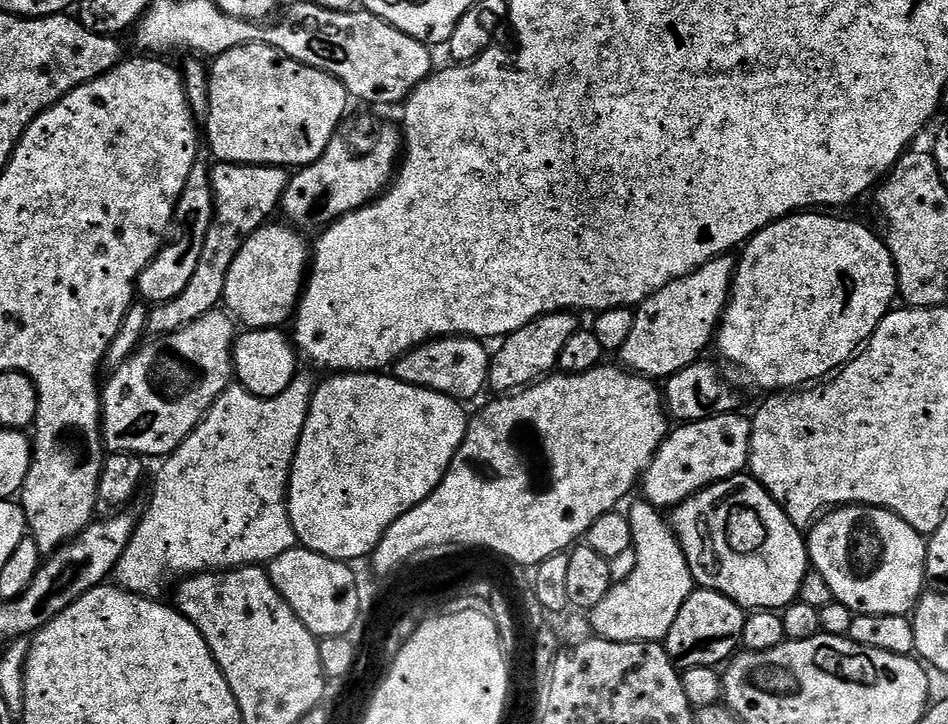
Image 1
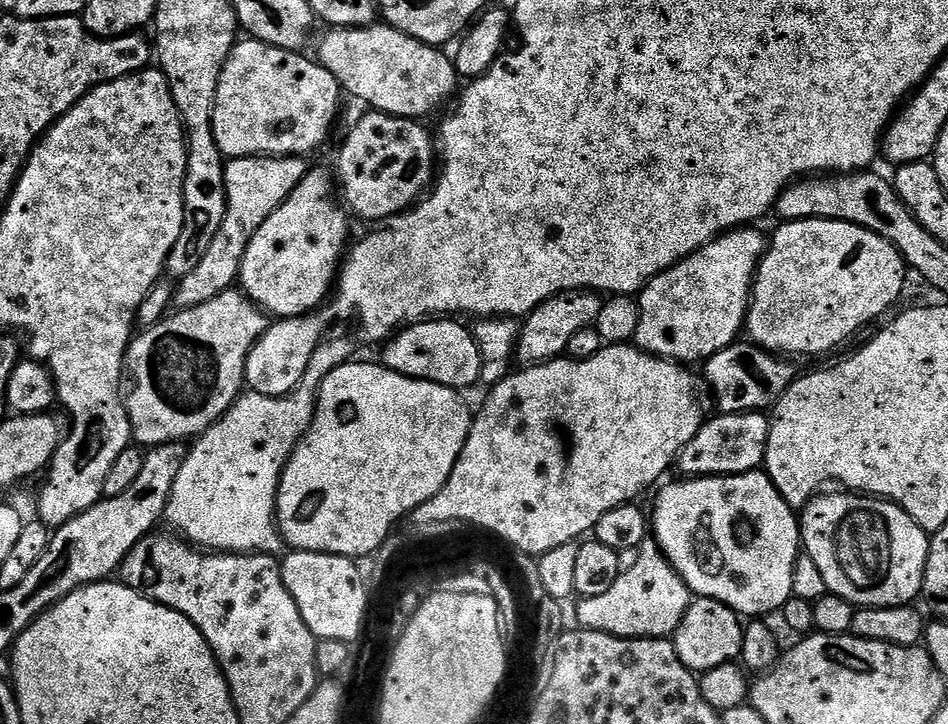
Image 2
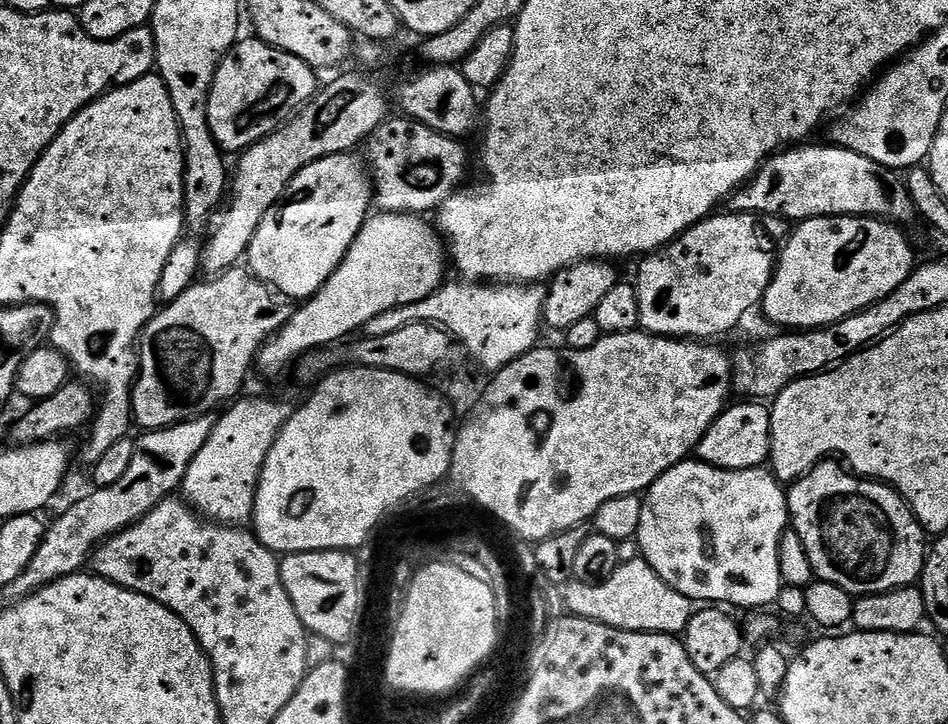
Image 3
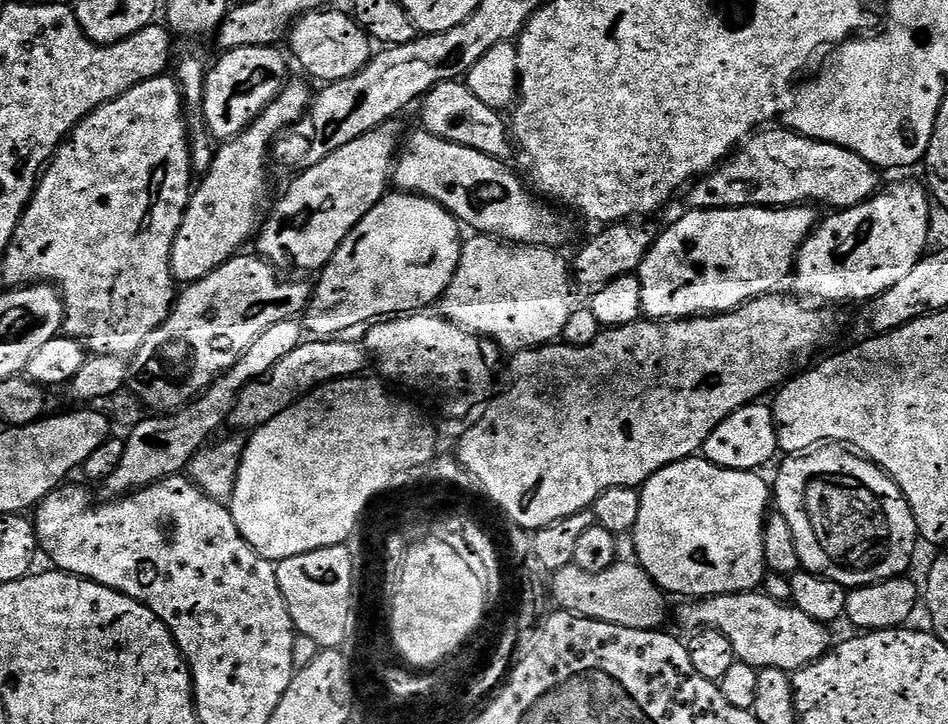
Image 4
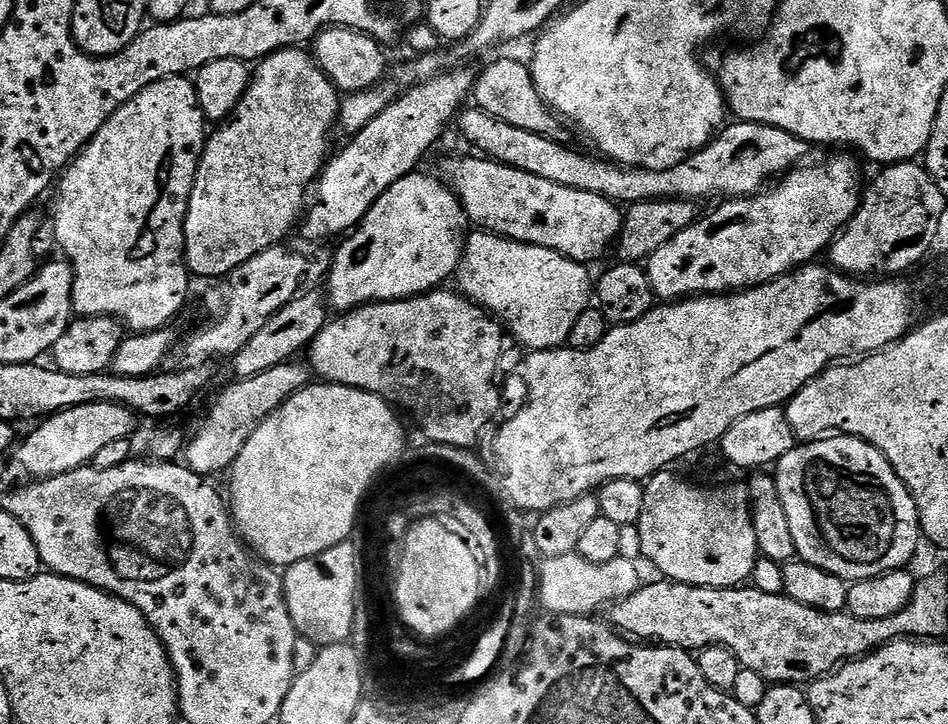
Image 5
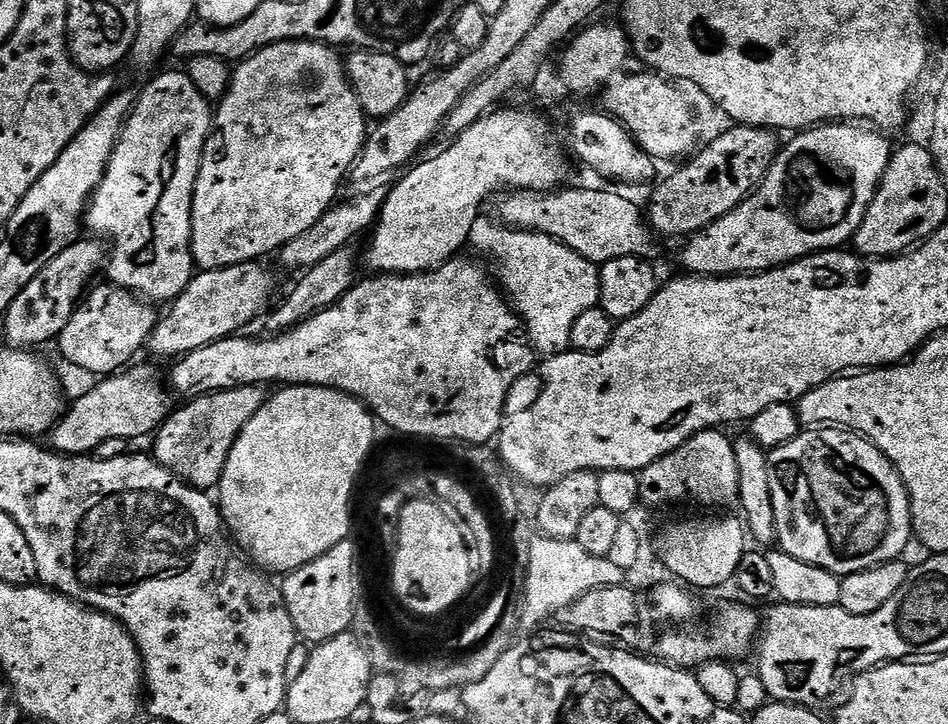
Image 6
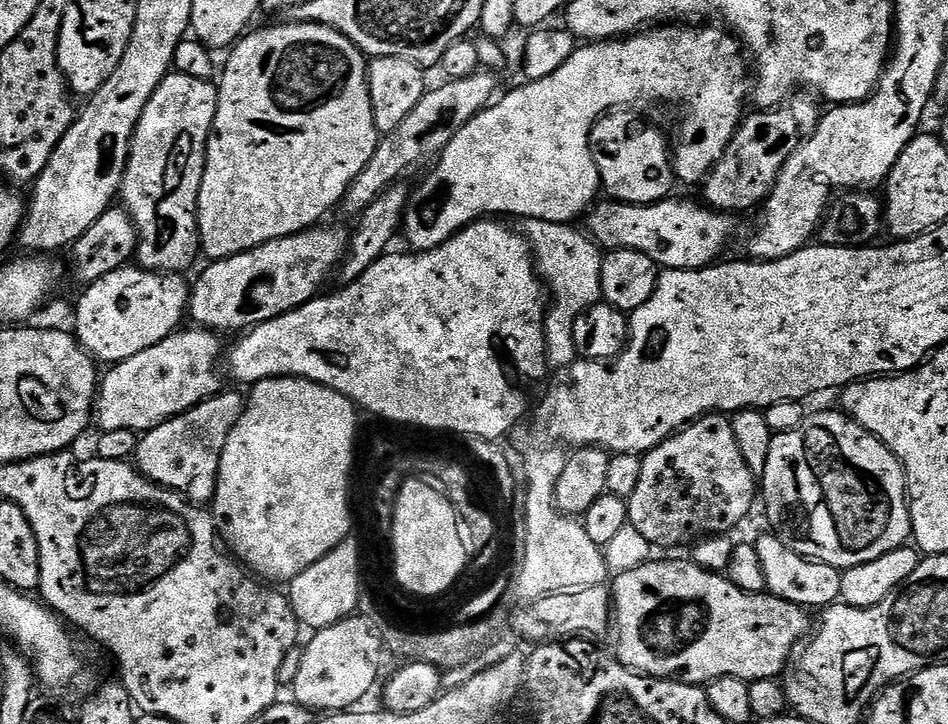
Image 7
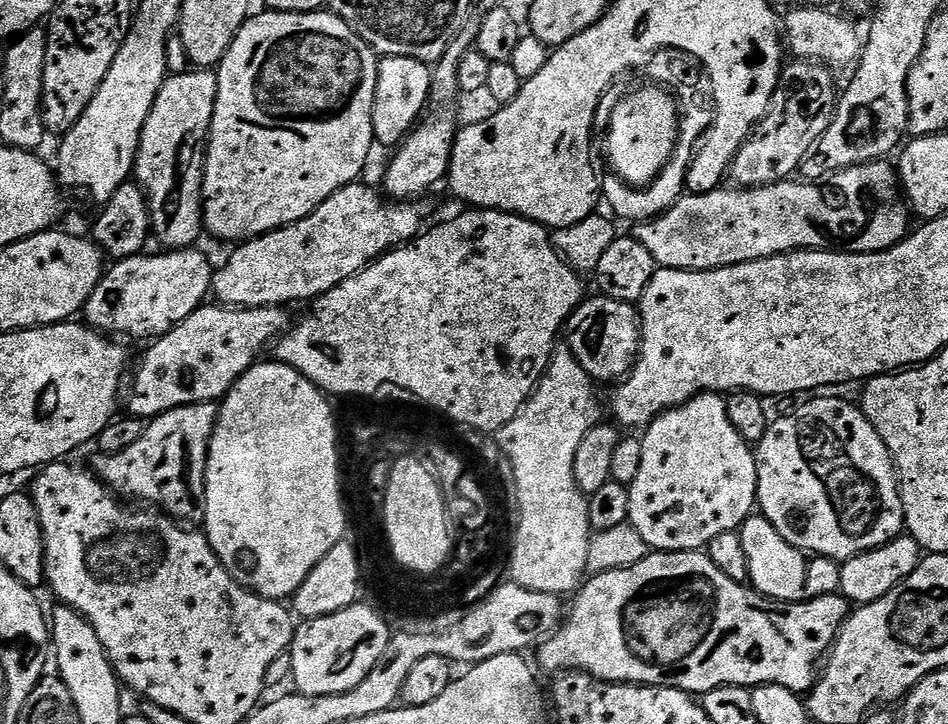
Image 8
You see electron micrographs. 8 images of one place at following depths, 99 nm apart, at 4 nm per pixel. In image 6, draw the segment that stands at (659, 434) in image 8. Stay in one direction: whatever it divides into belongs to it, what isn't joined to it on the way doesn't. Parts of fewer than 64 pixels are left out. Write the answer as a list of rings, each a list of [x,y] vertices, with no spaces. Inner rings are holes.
[[[713,430],[711,432],[699,432],[694,434],[678,450],[658,458],[643,472],[640,477],[640,499],[652,508],[664,508],[667,504],[690,503],[705,504],[708,508],[724,508],[727,504],[735,505],[740,499],[738,482],[738,458],[734,454],[734,443],[723,436],[723,431]]]

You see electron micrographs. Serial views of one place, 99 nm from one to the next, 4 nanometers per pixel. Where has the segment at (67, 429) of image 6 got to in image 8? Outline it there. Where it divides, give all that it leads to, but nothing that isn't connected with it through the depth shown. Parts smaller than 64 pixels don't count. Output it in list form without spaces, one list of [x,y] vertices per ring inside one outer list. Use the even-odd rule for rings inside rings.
[[[205,303],[190,318],[147,345],[148,353],[136,368],[132,389],[126,392],[127,411],[137,418],[155,418],[182,406],[223,401],[232,384],[257,363],[256,355],[289,331],[284,312],[283,307],[234,308]]]

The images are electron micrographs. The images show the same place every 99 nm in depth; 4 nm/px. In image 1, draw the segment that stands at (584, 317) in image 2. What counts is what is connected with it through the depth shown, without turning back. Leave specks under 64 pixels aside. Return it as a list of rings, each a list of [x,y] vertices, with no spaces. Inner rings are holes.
[[[551,312],[531,320],[522,330],[503,337],[500,349],[493,351],[488,366],[488,388],[496,394],[511,394],[521,388],[543,380],[557,371],[562,349],[573,334],[581,331],[581,317],[575,312]]]

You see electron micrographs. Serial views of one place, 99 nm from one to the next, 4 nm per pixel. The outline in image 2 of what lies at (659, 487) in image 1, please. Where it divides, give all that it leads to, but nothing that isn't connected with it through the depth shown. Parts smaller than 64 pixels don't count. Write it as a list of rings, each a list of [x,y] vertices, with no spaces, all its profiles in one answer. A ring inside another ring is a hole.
[[[735,412],[733,416],[713,415],[700,425],[698,434],[686,442],[686,446],[678,457],[678,468],[685,477],[697,476],[733,476],[739,472],[755,472],[763,465],[764,450],[768,441],[769,417],[764,412]]]

